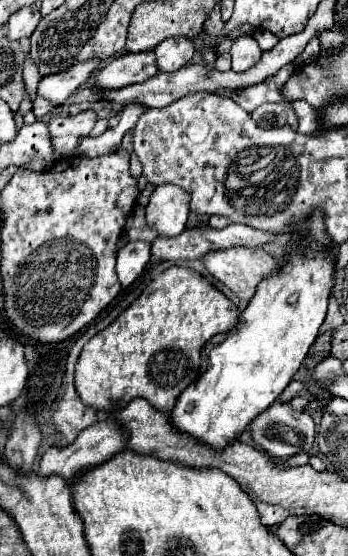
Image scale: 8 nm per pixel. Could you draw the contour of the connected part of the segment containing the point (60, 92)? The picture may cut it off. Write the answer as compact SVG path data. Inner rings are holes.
M85 61L69 67L67 71L47 75L39 81L37 93L53 103L63 103L75 89L79 89L99 69L99 65L101 61Z

